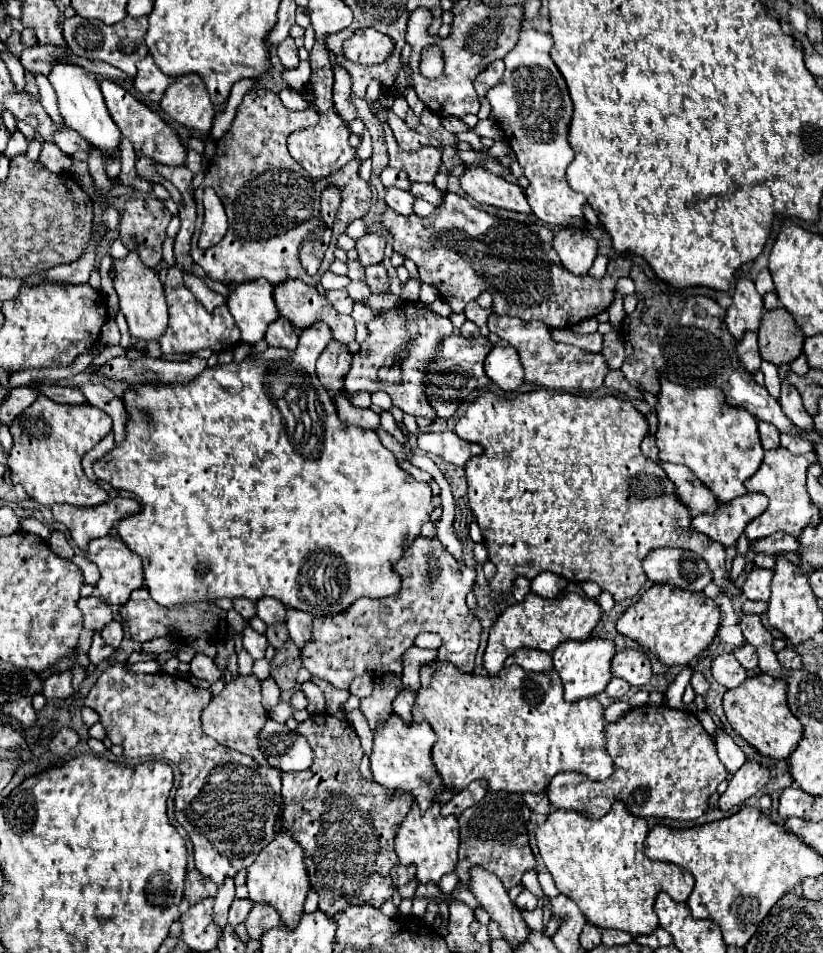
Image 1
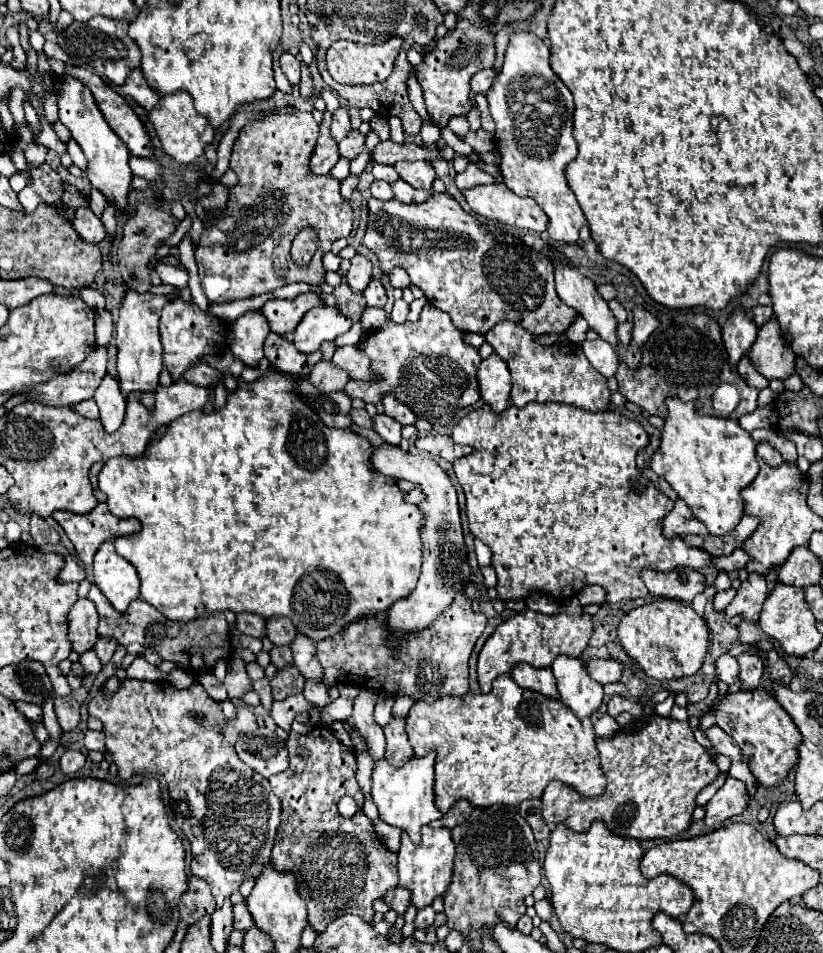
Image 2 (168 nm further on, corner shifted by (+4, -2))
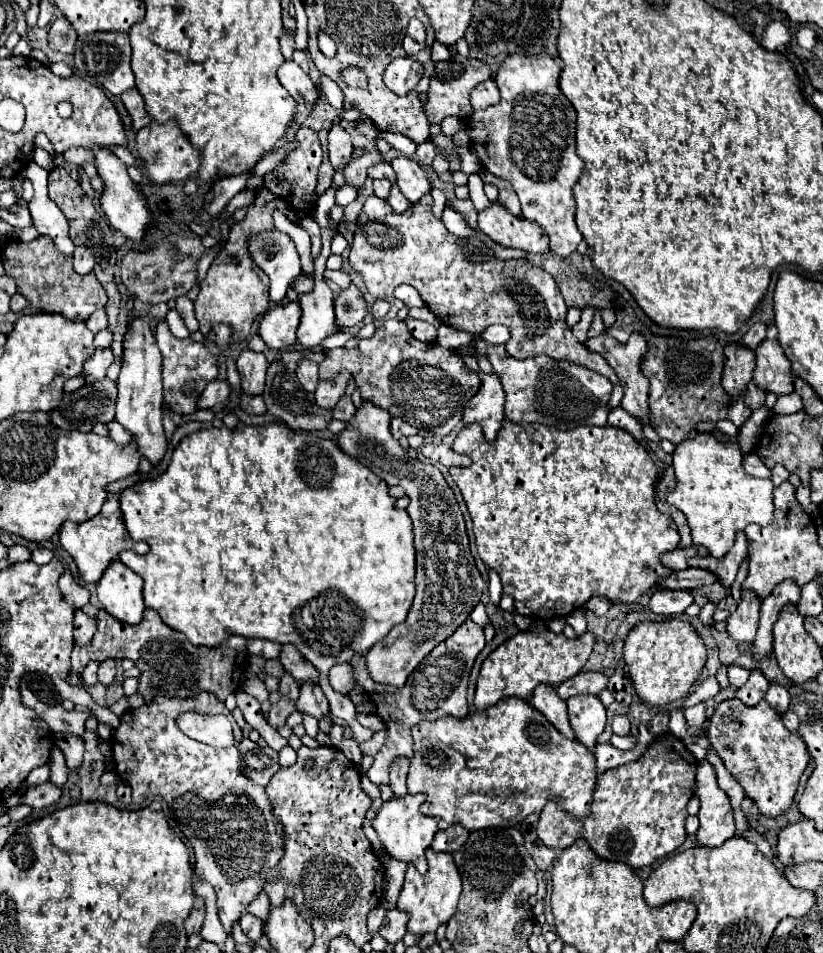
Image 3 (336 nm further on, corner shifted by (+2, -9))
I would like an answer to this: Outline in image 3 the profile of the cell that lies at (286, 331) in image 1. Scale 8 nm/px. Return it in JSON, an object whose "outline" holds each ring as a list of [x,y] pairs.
{"outline":[[[302,358],[302,360],[298,362],[296,376],[298,376],[300,384],[304,386],[304,390],[314,392],[314,390],[316,390],[316,384],[318,384],[318,364],[316,364],[314,360]]]}

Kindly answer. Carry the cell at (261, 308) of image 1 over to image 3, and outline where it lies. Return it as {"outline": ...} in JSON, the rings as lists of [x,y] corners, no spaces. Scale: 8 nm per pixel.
{"outline":[[[246,346],[246,348],[242,348],[242,352],[236,360],[236,366],[240,372],[242,390],[248,394],[262,394],[266,370],[268,370],[266,356],[262,352],[254,352]]]}

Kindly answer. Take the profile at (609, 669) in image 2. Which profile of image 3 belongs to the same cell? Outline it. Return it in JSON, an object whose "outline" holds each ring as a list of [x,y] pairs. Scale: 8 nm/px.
{"outline":[[[578,672],[558,686],[558,694],[566,700],[576,694],[600,694],[608,686],[608,676],[602,672]]]}

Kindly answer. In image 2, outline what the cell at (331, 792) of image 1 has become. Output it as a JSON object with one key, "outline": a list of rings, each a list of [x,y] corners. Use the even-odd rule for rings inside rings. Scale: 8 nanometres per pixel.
{"outline":[[[316,725],[310,733],[296,739],[296,733],[290,731],[288,741],[288,757],[290,767],[274,777],[270,777],[272,791],[280,797],[282,803],[282,821],[278,827],[278,837],[272,849],[272,861],[270,865],[278,871],[288,871],[296,877],[298,893],[306,901],[308,907],[308,921],[316,935],[322,935],[330,921],[334,917],[340,917],[342,913],[352,913],[362,917],[362,921],[372,923],[374,909],[372,903],[376,899],[382,899],[388,889],[394,889],[398,885],[398,873],[396,873],[396,853],[392,853],[386,845],[380,843],[372,821],[364,815],[362,809],[358,809],[350,821],[338,813],[338,801],[344,795],[354,797],[356,801],[356,757],[354,751],[346,745],[342,745],[332,729]],[[298,747],[308,747],[312,755],[308,759],[298,757]]]}

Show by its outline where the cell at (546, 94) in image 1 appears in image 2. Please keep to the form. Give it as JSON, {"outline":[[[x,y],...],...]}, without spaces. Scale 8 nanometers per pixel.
{"outline":[[[516,31],[504,55],[504,67],[492,89],[486,93],[490,115],[496,123],[494,143],[500,153],[500,173],[510,191],[532,197],[548,215],[548,235],[554,241],[576,243],[578,231],[586,225],[584,213],[568,187],[564,169],[578,155],[572,137],[574,101],[566,85],[550,67],[550,49],[530,31]]]}

